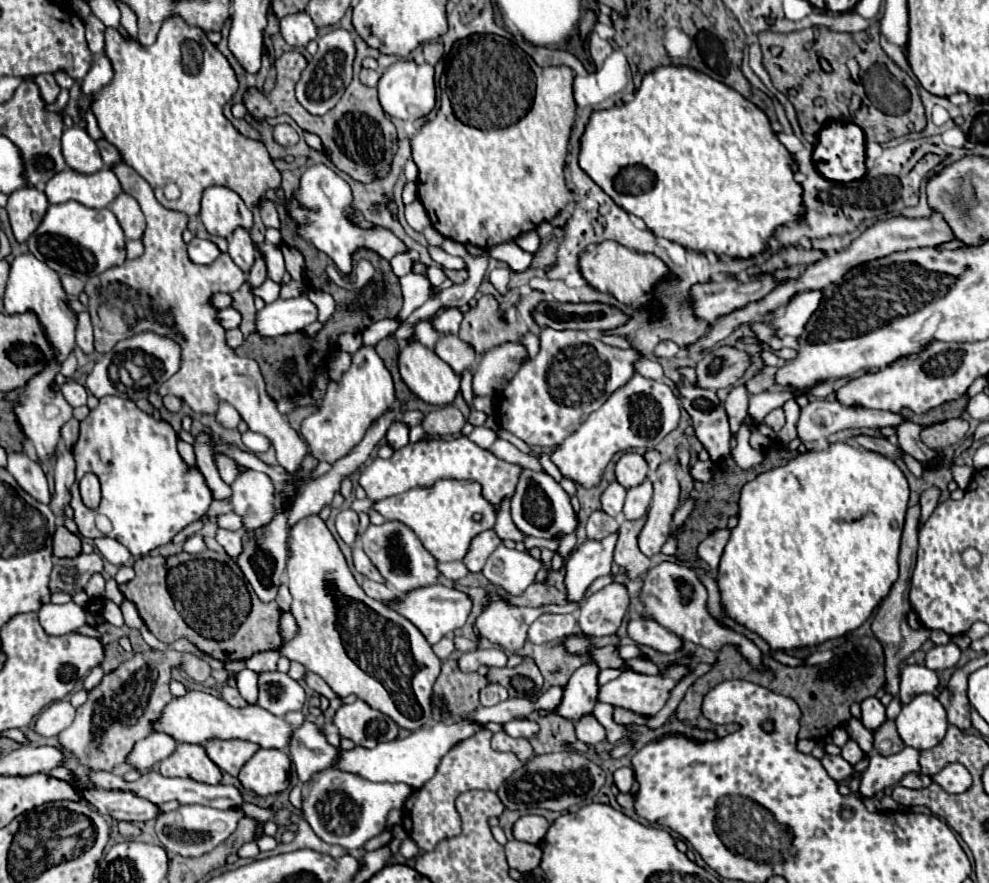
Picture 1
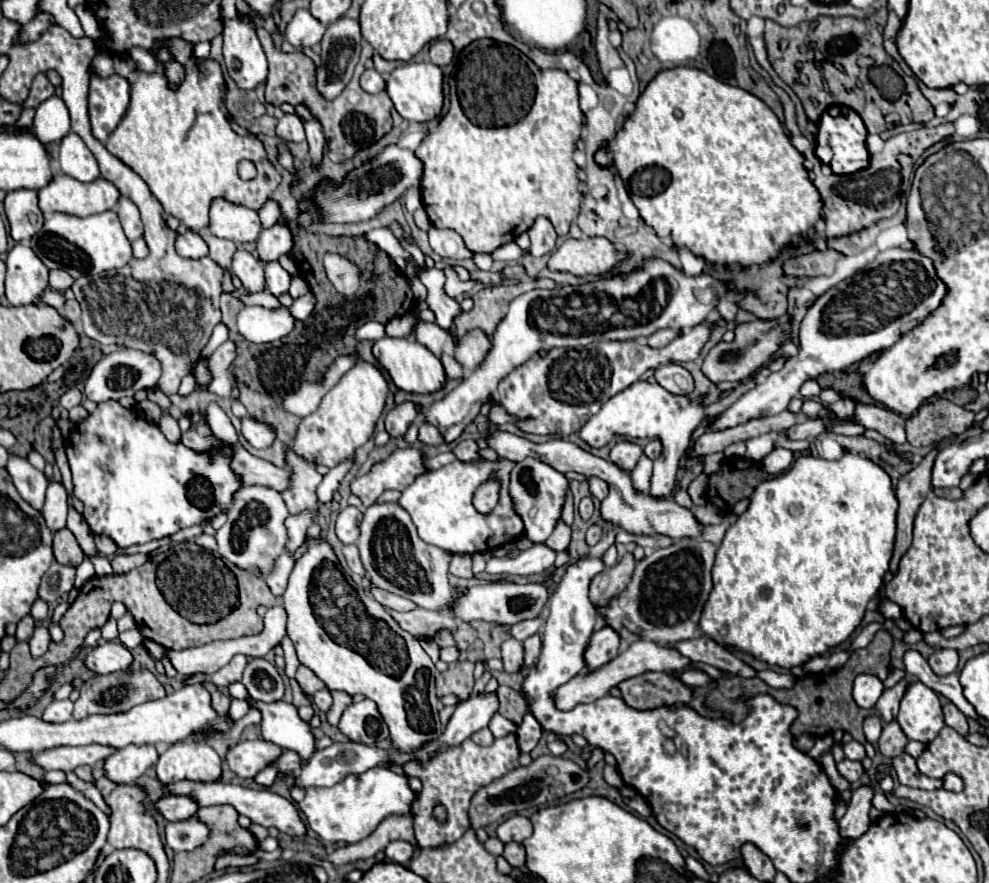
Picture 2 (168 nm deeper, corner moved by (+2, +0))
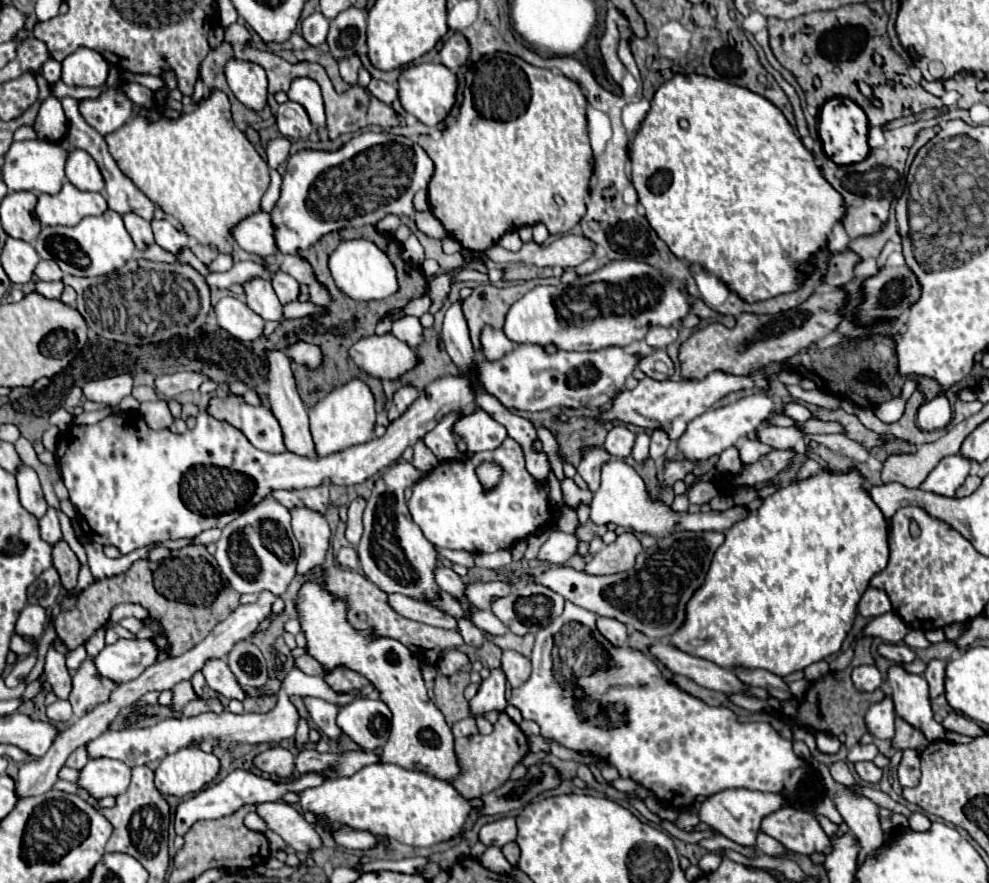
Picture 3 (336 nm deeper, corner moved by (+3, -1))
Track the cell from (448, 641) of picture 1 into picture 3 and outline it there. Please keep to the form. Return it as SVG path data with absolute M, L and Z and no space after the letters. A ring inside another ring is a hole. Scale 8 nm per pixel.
M448 650L440 656L438 664L436 664L436 670L444 676L450 676L454 672L458 672L460 668L463 668L468 664L468 658L466 654L462 654L460 650Z

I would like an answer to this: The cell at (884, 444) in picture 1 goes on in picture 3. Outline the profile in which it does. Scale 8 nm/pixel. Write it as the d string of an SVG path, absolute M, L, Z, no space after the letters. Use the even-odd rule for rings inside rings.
M962 454L946 456L930 472L926 482L922 484L922 490L928 490L928 492L940 494L940 496L954 496L956 488L970 474L970 468L972 468L972 462L966 456L962 456Z

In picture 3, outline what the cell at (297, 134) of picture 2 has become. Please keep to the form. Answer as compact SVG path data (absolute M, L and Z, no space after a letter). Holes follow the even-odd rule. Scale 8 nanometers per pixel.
M290 100L280 104L276 120L278 120L278 130L282 132L282 136L286 136L290 140L308 138L308 134L314 130L304 108L296 102L290 102Z

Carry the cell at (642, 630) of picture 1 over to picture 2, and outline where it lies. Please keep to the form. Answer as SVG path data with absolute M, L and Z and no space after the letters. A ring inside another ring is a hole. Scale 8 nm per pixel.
M695 637L695 639L681 641L681 643L677 643L677 649L679 649L681 655L689 657L691 661L713 665L713 667L717 667L721 671L739 675L743 679L757 677L757 671L751 665L747 665L745 661L735 657L731 651L727 651L725 647L717 645L715 641L711 641L707 637Z

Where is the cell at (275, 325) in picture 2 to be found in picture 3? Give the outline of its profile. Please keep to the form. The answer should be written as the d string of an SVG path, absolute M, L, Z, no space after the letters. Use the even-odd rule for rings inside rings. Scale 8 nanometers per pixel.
M232 296L222 298L214 310L218 316L218 324L242 342L252 342L264 332L266 320Z

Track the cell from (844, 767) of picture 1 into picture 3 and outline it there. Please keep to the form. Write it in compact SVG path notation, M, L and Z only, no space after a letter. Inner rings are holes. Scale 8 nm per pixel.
M856 762L854 768L856 768L860 780L864 780L868 784L876 784L882 778L882 770L876 768L872 762Z

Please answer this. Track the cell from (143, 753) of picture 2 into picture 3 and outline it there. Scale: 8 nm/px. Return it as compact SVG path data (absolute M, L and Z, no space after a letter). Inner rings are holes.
M88 760L88 764L80 770L78 786L86 788L96 800L100 800L102 796L118 796L120 792L126 792L130 776L132 768L120 760Z

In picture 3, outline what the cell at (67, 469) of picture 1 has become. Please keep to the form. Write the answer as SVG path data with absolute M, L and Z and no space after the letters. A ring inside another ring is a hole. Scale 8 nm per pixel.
M48 508L46 516L40 518L40 534L48 544L56 544L58 540L62 540L62 532L60 532L60 520L58 520L58 510L56 508Z

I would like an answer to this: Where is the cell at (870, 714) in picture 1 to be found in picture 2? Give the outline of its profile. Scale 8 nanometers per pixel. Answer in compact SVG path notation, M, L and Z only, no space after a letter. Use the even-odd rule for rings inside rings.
M861 673L861 675L857 675L857 679L853 683L853 699L859 707L869 709L869 707L875 707L883 689L885 689L883 683L875 675Z

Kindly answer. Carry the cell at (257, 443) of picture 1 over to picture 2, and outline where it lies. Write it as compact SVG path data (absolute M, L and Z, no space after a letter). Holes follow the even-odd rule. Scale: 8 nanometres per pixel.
M243 417L241 419L241 433L243 437L257 449L265 449L265 447L271 447L273 441L275 441L275 427L261 421L261 419L255 419L255 417Z

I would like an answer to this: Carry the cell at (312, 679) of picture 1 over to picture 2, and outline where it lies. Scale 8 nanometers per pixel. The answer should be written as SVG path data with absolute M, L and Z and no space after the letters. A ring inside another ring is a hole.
M325 689L325 691L317 691L317 693L313 695L313 703L315 703L315 707L317 707L319 711L327 713L329 707L331 707L331 695L329 695L329 691L327 691L327 689Z

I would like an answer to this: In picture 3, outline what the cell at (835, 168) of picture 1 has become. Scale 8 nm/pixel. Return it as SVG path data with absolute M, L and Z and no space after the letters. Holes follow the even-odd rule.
M832 98L822 106L818 134L820 134L822 148L824 148L826 156L838 166L850 166L850 164L862 162L870 152L870 148L868 148L868 118L866 118L864 110L848 98Z

